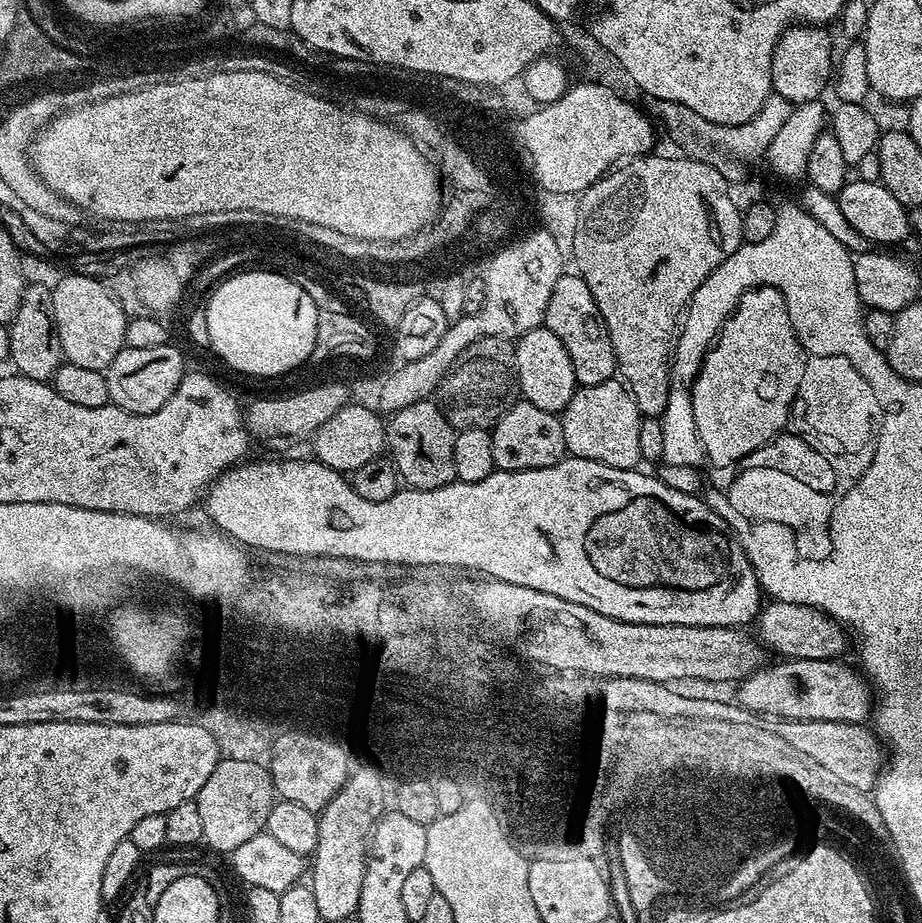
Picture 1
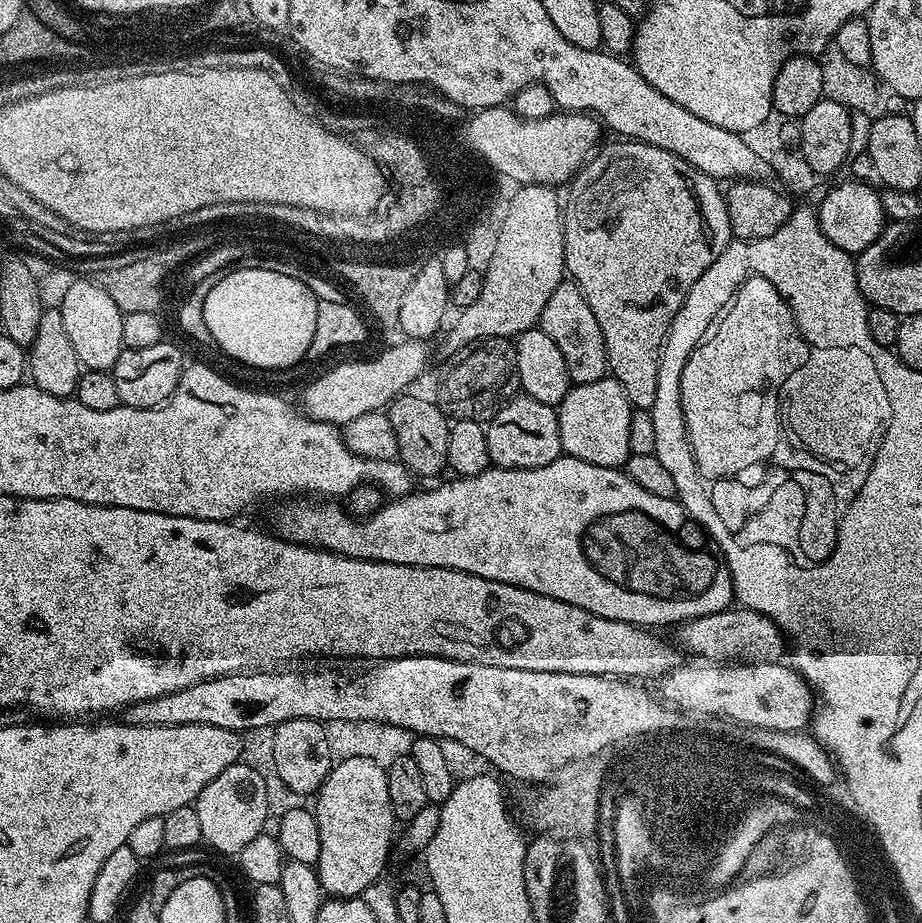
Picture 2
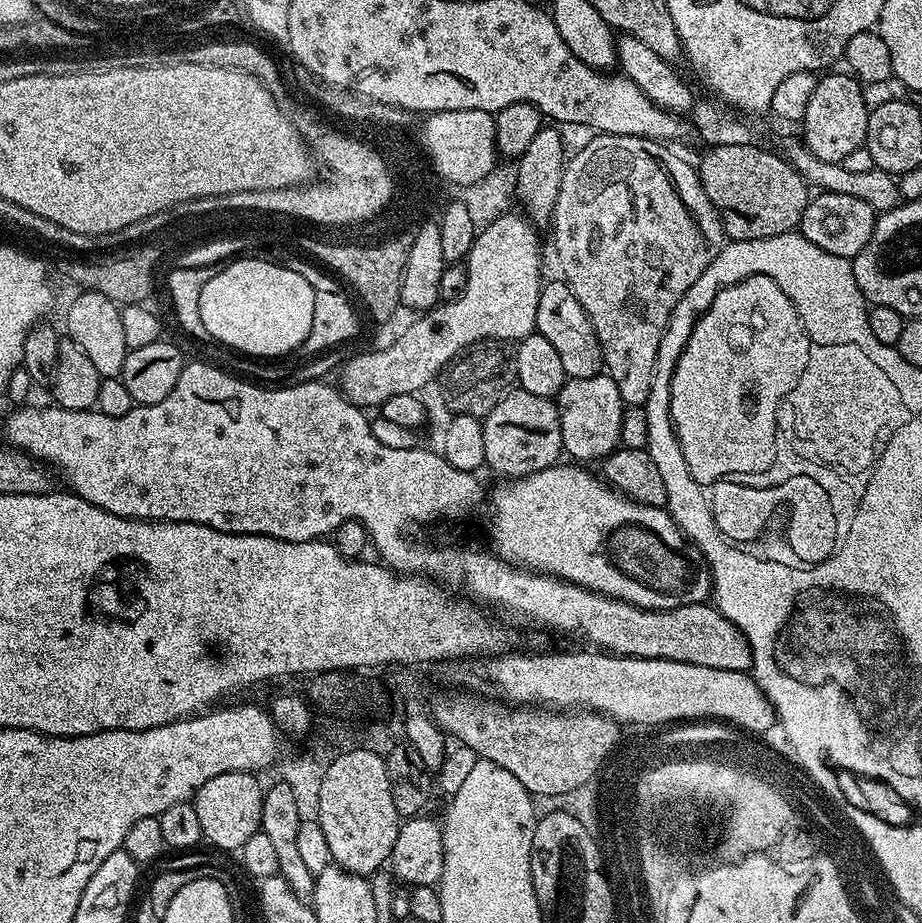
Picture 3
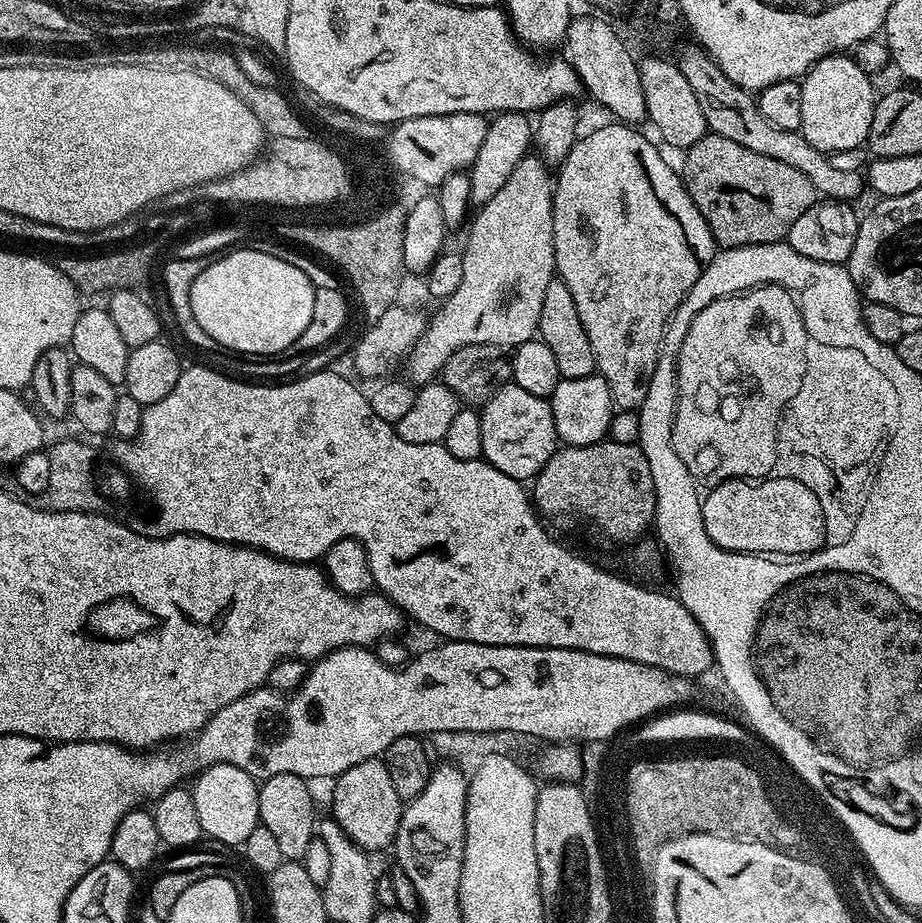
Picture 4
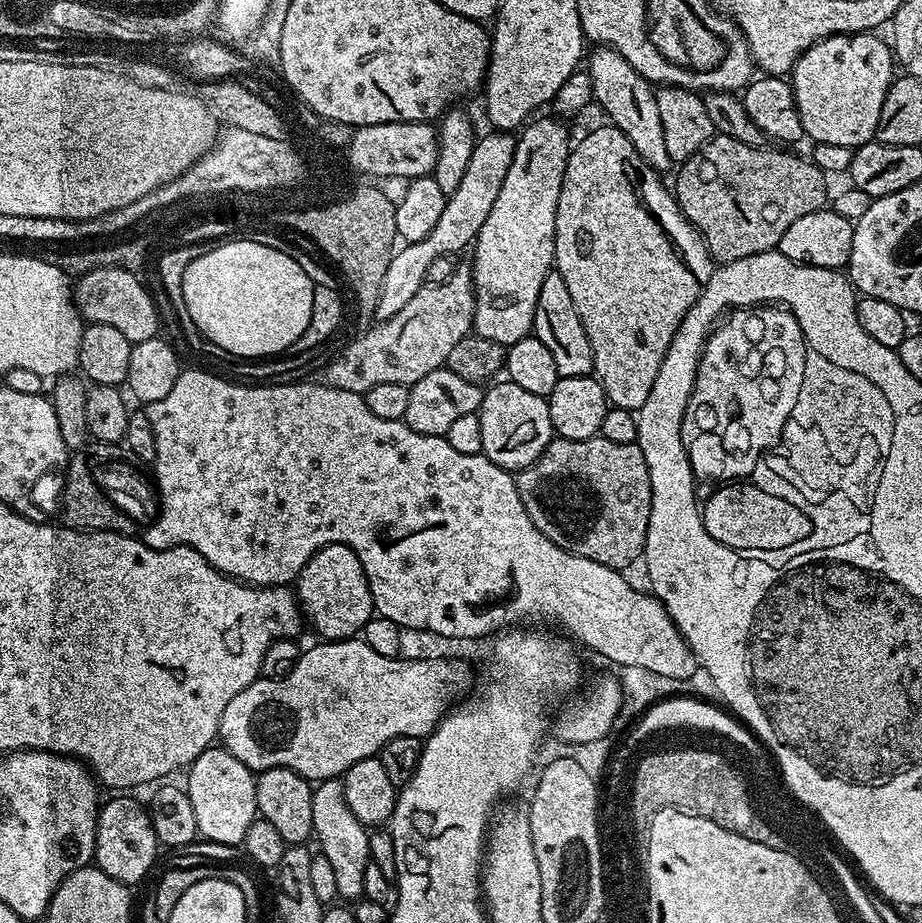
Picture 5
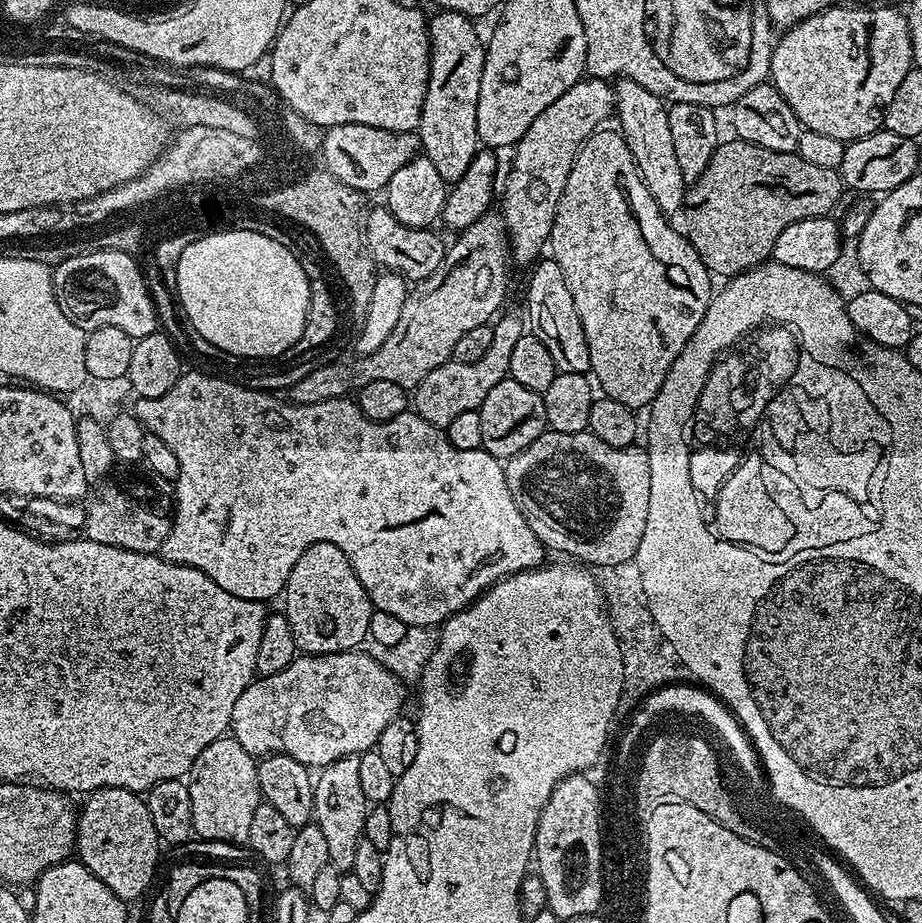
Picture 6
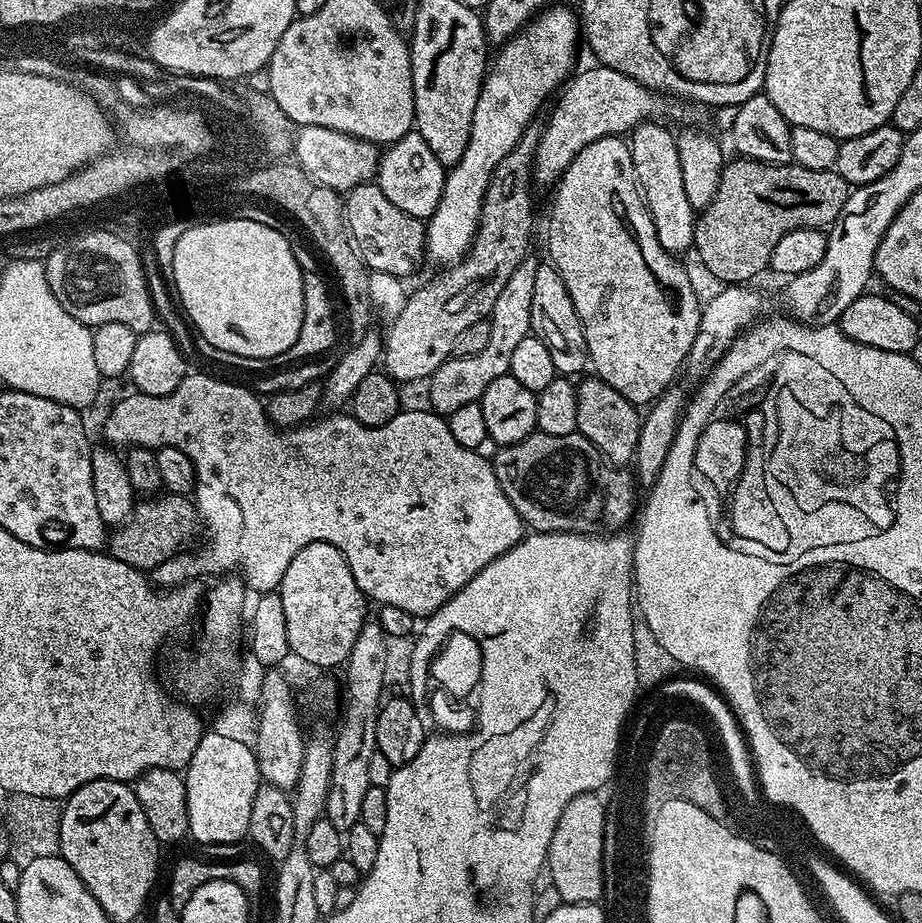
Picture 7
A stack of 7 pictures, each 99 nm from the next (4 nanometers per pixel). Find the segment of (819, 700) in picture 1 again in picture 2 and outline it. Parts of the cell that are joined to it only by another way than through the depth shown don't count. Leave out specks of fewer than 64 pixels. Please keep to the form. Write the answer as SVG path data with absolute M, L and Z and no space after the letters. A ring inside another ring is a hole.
M712 662L707 666L700 666L704 668L687 668L681 666L676 668L673 672L669 672L667 676L659 681L660 691L659 695L663 697L669 705L679 708L684 713L695 714L697 717L705 718L704 716L725 716L728 720L733 720L736 724L745 724L749 730L757 730L765 728L770 731L788 731L799 732L809 727L810 721L814 715L814 689L812 685L805 682L804 677L796 671L795 668L789 666L784 662L777 662L775 664L742 664L739 662L728 662L721 666L719 663Z

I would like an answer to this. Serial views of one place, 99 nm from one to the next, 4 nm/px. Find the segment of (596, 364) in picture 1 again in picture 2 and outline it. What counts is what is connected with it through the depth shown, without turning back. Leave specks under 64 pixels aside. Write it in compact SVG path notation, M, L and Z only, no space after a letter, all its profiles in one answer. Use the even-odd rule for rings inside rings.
M563 282L554 290L542 309L538 326L544 331L546 338L551 338L554 346L562 350L562 359L566 361L568 378L572 384L598 382L609 375L602 326L598 326L598 318L594 318L590 302L586 302L582 290L574 282Z

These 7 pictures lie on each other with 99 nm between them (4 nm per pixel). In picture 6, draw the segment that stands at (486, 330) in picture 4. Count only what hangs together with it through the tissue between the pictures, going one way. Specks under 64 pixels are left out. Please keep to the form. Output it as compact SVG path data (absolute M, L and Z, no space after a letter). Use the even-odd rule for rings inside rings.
M582 78L570 86L562 98L550 102L550 106L530 122L530 130L526 130L514 146L512 169L502 180L502 215L510 256L515 263L517 260L525 266L531 265L541 255L540 244L549 243L558 202L562 190L566 190L566 178L574 166L574 158L582 145L603 125L600 123L607 116L611 117L615 110L616 93L607 79Z

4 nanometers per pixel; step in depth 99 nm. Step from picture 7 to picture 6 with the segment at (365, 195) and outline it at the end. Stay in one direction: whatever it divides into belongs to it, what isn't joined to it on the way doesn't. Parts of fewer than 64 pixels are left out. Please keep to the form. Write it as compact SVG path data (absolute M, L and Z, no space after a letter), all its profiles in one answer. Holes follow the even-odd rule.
M386 206L374 208L364 218L364 243L375 265L390 272L397 272L405 281L417 284L434 274L442 264L447 243L433 229L412 228L398 222Z

